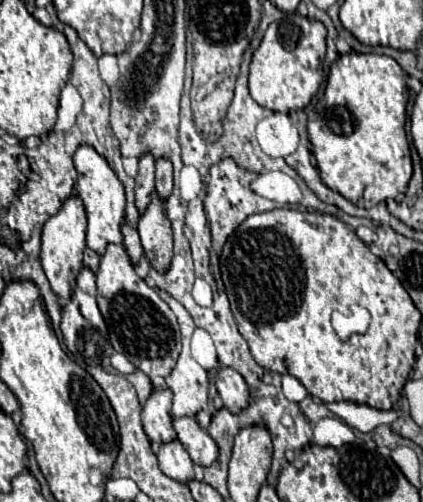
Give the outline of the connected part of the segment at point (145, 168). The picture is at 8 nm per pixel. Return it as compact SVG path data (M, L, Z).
M144 152L140 156L140 170L136 176L136 206L140 212L150 202L150 192L154 190L154 164L156 158L152 152Z

